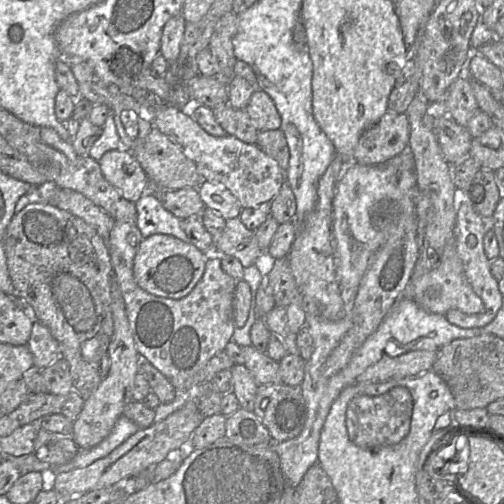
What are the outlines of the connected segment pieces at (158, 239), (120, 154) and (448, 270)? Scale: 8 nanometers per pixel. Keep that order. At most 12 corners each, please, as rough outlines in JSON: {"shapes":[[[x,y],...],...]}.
{"shapes":[[[166,234],[143,239],[134,258],[140,288],[186,297],[207,257]],[[107,151],[102,175],[121,196],[136,203],[149,179],[133,154]],[[446,244],[436,267],[403,296],[445,315],[484,310],[457,254]]]}

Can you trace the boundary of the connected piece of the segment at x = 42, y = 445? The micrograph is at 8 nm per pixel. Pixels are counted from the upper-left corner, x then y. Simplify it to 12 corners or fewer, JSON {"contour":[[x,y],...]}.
{"contour":[[41,428],[33,453],[58,467],[70,462],[79,447],[70,435]]}

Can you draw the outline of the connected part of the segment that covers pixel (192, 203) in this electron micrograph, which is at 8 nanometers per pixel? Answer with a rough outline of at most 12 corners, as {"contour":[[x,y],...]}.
{"contour":[[197,188],[163,191],[163,207],[180,220],[206,208]]}

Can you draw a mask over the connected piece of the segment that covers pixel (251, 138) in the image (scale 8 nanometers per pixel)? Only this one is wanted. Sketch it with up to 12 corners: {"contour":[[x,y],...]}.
{"contour":[[243,109],[213,110],[227,135],[256,144],[258,129]]}

